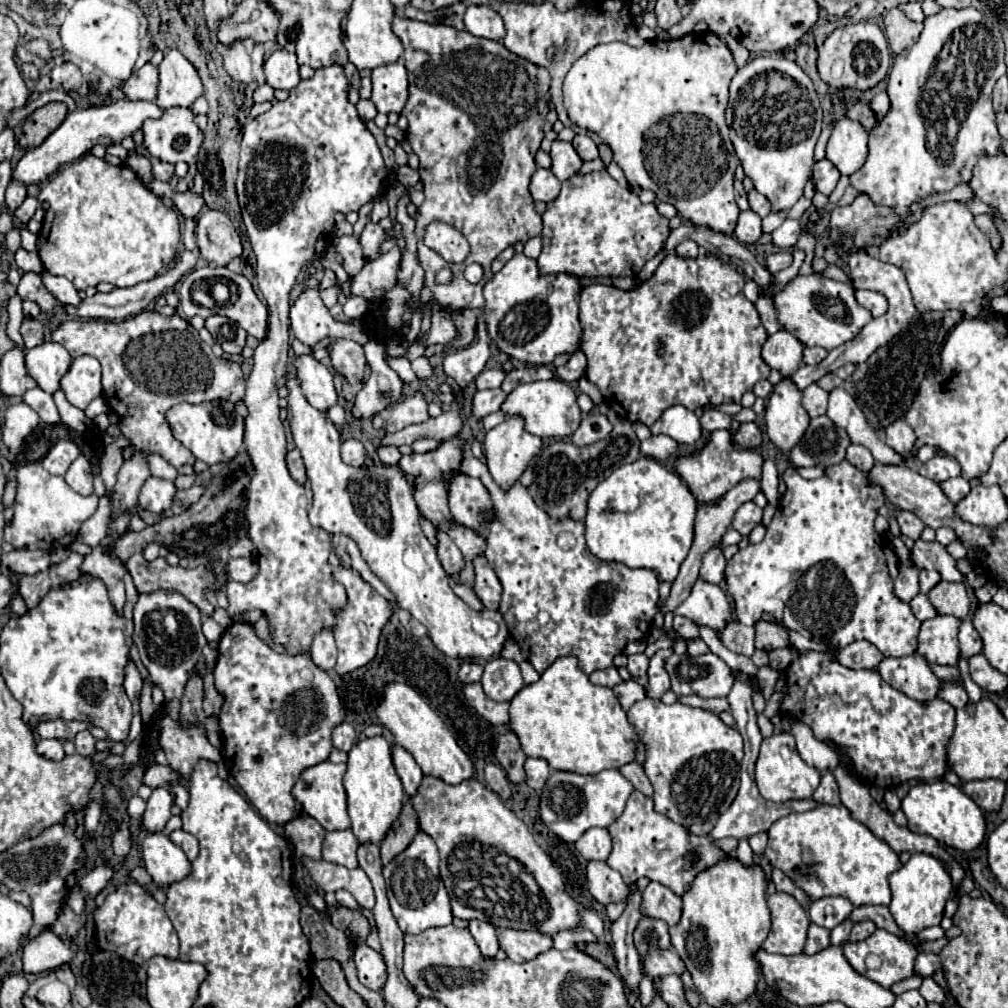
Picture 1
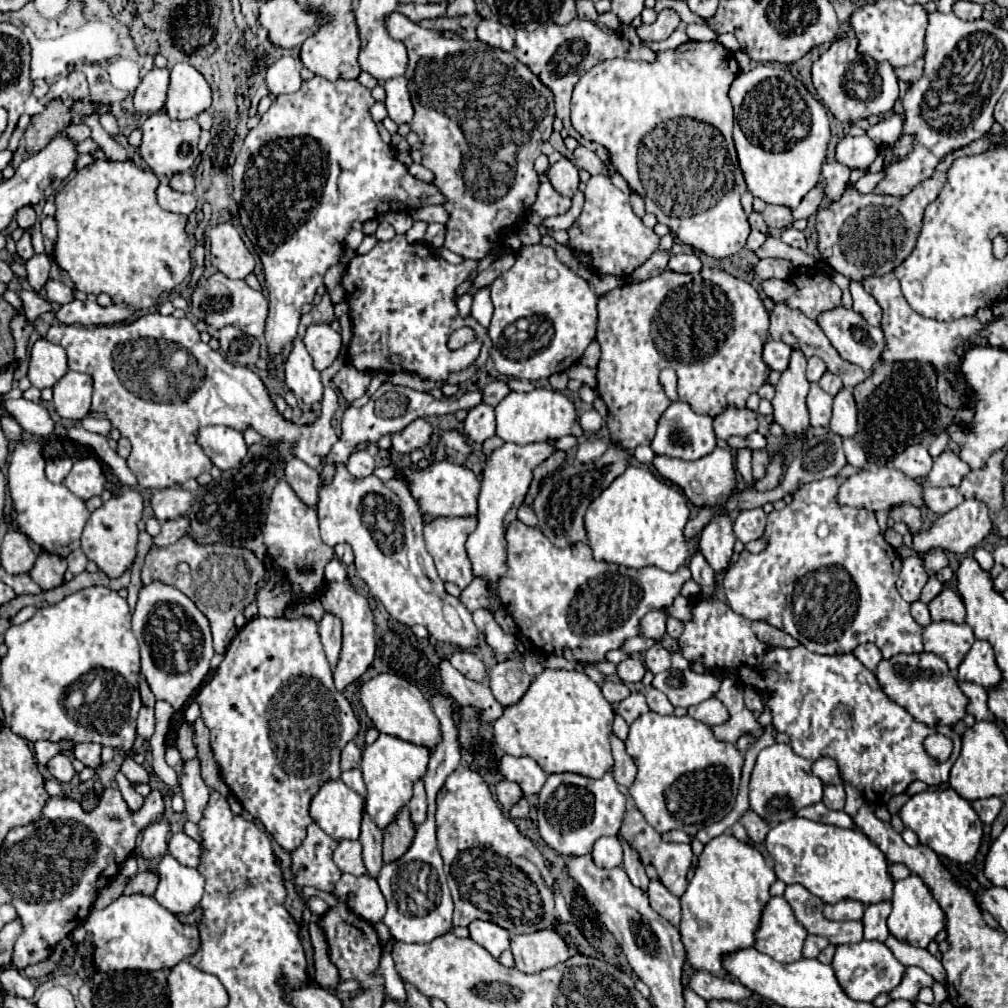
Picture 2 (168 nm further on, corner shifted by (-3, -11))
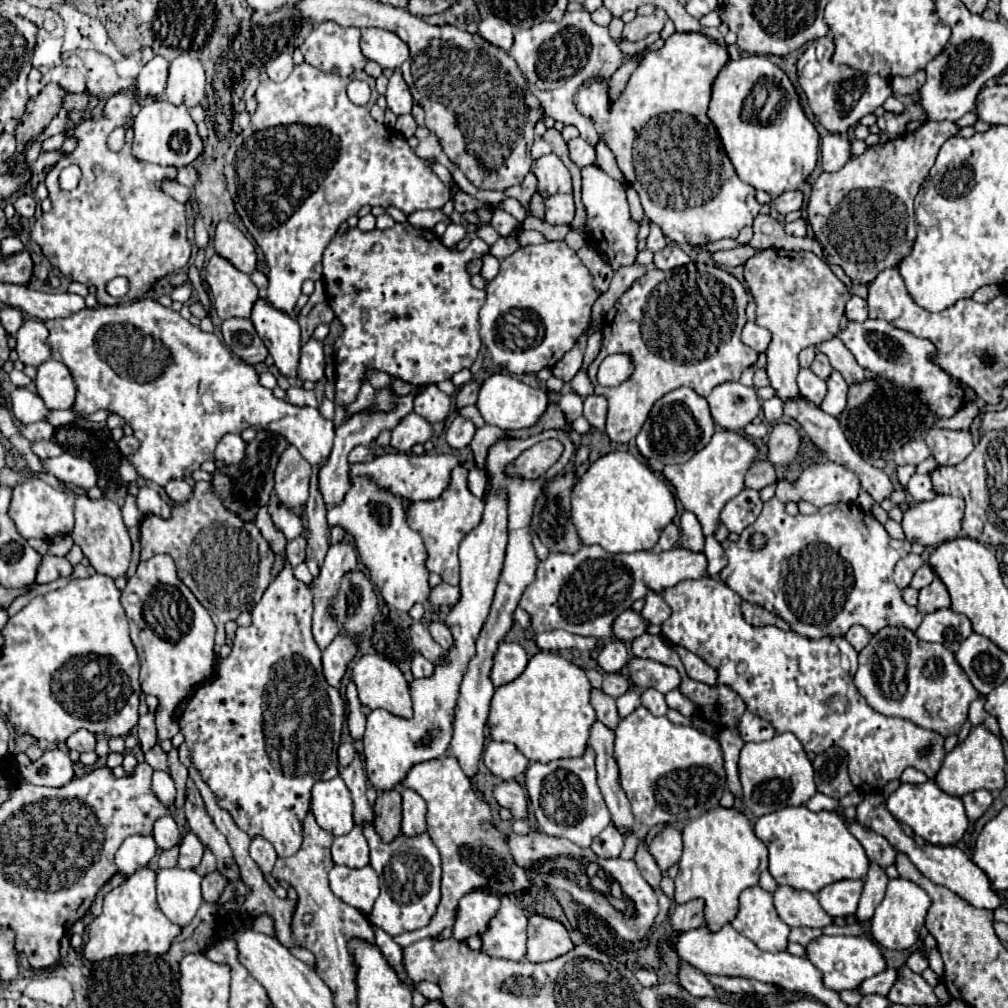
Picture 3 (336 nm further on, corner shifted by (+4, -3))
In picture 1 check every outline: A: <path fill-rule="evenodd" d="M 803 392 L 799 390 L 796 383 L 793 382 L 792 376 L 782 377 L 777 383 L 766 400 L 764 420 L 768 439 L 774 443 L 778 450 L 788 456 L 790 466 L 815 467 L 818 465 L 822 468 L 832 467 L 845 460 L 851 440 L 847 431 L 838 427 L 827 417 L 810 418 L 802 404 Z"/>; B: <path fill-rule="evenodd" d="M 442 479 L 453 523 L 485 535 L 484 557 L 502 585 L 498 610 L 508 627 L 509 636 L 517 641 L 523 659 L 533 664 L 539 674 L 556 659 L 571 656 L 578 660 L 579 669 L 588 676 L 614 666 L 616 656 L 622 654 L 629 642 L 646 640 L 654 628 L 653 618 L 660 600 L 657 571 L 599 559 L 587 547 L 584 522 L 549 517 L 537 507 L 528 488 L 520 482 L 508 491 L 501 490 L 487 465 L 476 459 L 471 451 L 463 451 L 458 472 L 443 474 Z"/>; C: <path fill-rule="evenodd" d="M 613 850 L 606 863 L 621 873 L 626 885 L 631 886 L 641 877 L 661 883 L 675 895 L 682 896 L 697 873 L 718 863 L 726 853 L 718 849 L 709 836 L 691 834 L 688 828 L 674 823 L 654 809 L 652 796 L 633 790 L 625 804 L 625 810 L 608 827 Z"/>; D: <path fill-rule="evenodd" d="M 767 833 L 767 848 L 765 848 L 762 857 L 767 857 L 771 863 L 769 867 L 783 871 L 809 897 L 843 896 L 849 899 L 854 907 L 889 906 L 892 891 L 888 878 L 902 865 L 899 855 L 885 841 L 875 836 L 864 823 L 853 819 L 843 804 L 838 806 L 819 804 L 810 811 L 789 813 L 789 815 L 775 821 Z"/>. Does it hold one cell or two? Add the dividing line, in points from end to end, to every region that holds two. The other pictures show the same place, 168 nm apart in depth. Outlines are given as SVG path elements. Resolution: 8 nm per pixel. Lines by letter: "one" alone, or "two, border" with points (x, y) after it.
A: two, border (810, 418), (804, 433), (788, 451), (787, 455)
B: two, border (458, 472), (476, 477), (491, 499), (492, 518), (484, 533)
C: one
D: one

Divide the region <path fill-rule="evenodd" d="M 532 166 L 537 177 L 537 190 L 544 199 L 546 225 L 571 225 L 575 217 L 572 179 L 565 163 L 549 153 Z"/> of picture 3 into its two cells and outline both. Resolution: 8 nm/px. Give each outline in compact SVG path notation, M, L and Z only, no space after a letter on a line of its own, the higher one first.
M549 153L536 161L532 166L534 177L537 177L537 190L543 199L555 194L572 194L572 179L565 163L554 153Z
M555 194L544 199L546 225L571 225L575 217L575 204L572 194Z

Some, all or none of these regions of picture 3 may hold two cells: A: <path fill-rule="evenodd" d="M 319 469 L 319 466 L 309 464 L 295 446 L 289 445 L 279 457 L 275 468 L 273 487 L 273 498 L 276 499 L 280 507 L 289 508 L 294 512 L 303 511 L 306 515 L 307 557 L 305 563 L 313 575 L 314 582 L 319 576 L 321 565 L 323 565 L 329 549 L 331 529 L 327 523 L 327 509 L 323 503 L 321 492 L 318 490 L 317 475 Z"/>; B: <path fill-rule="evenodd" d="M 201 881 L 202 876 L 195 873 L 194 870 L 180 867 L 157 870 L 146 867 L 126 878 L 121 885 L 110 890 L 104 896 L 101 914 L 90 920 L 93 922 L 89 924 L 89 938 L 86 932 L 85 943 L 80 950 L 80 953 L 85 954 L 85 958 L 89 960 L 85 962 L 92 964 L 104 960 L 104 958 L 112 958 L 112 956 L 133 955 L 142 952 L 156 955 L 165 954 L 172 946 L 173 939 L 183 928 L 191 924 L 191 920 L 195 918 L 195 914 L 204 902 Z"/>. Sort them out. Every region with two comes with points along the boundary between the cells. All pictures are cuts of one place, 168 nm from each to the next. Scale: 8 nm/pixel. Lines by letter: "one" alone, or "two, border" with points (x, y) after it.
A: two, border (312, 466), (308, 495), (303, 510)
B: two, border (156, 870), (155, 896), (158, 907), (174, 924), (178, 924), (182, 928)

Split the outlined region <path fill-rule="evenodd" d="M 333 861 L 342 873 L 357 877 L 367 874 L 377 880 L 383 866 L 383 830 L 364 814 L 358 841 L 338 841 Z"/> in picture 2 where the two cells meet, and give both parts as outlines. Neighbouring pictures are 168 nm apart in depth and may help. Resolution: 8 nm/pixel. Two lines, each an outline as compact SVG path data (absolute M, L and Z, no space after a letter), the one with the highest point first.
M365 814L358 841L362 845L361 857L366 874L369 878L377 880L383 866L383 830Z
M340 840L338 847L334 849L333 861L342 873L352 874L354 876L363 876L366 874L362 862L362 845L360 841Z

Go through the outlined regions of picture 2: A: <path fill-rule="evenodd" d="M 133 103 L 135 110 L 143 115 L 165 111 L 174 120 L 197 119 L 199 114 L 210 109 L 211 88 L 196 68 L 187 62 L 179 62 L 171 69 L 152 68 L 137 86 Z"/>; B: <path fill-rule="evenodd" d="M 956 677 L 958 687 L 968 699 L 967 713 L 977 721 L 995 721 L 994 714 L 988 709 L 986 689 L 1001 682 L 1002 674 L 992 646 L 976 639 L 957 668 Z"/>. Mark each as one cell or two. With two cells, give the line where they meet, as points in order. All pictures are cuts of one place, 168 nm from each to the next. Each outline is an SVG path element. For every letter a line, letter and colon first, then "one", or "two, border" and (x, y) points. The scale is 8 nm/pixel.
A: two, border (169, 69), (167, 90), (163, 110)
B: two, border (957, 681), (973, 681), (985, 689)

